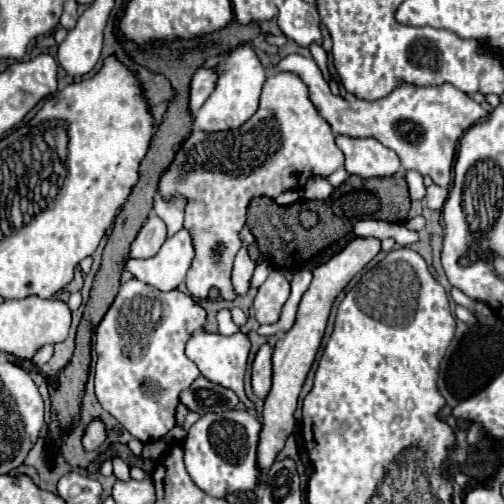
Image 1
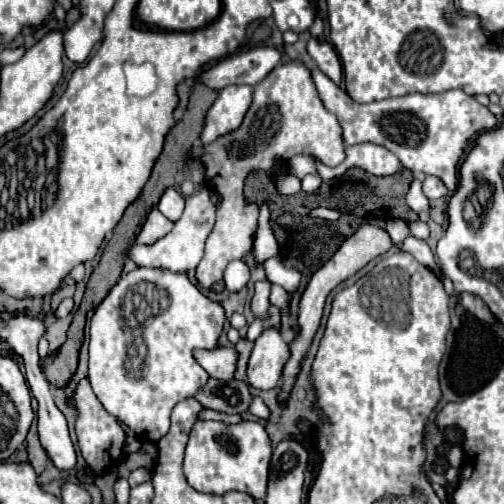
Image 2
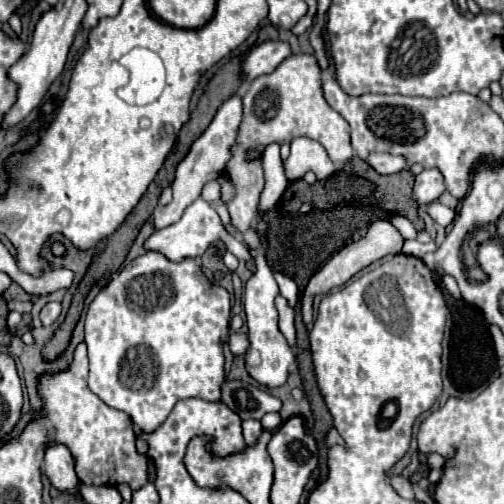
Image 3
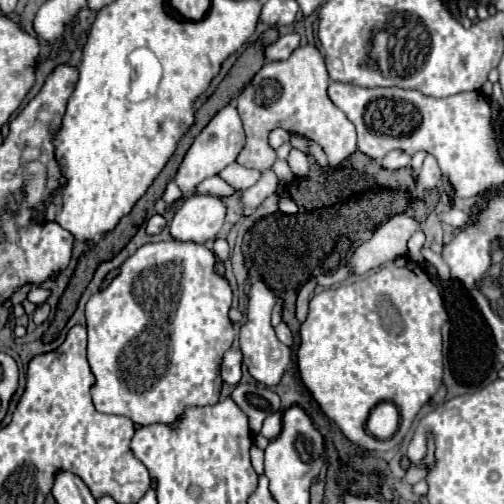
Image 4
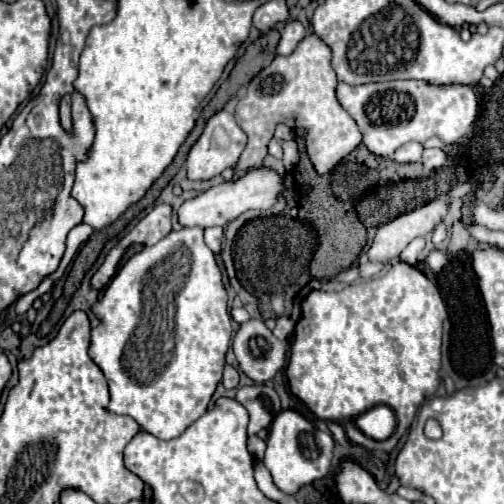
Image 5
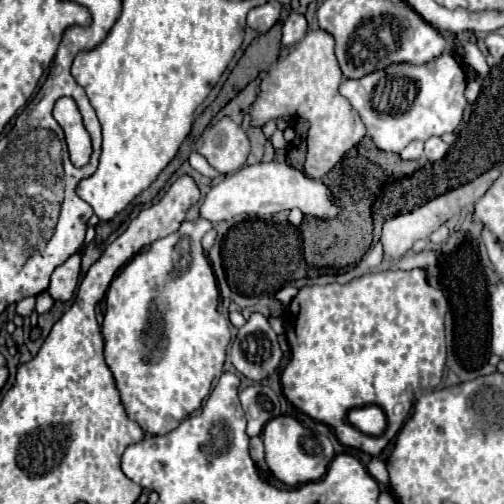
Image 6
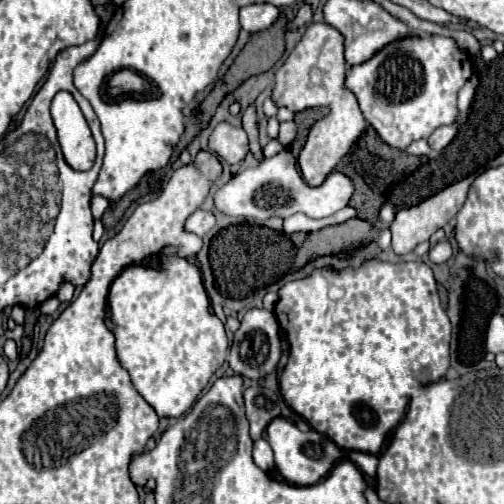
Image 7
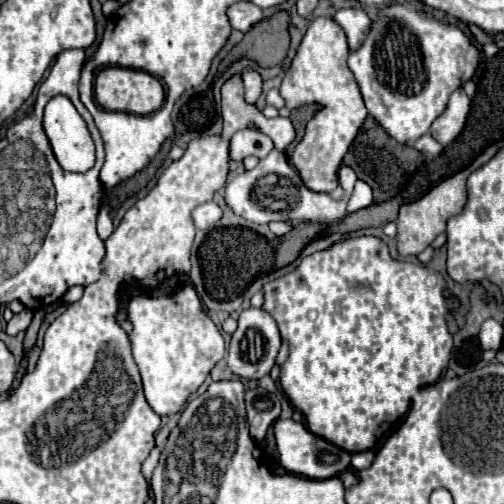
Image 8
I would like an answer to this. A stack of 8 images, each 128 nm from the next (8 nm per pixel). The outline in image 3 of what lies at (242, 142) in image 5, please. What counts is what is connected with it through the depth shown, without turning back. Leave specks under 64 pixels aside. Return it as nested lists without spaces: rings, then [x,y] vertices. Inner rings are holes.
[[[234,94],[232,98],[228,98],[216,112],[214,120],[210,122],[210,126],[202,132],[200,138],[194,140],[194,144],[190,146],[188,154],[184,156],[184,160],[178,164],[176,168],[176,178],[172,182],[172,190],[174,190],[174,198],[168,206],[156,206],[154,214],[152,214],[152,222],[156,228],[164,228],[164,226],[170,226],[174,222],[180,220],[180,216],[184,214],[186,206],[190,206],[202,192],[204,184],[216,180],[226,164],[230,162],[232,158],[232,148],[236,144],[236,136],[238,136],[238,126],[242,122],[242,100],[238,94]]]

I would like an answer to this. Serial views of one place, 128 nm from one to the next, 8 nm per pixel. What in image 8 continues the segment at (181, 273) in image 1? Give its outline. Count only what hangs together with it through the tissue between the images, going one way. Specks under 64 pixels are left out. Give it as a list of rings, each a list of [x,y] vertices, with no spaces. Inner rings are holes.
[[[272,150],[266,158],[258,162],[256,168],[238,174],[230,184],[226,184],[226,204],[246,220],[256,224],[268,224],[272,220],[292,220],[292,222],[320,222],[320,224],[334,224],[346,218],[346,204],[352,194],[356,172],[350,166],[342,166],[338,170],[340,186],[344,188],[342,200],[332,200],[326,194],[312,192],[304,186],[298,172],[288,164],[288,158],[280,150]]]

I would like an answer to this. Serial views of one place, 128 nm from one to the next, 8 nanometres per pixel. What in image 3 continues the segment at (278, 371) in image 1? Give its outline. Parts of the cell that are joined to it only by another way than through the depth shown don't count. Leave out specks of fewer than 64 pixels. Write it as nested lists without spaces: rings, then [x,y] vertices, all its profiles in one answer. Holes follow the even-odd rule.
[[[376,220],[376,222],[368,228],[368,234],[366,234],[362,240],[344,246],[338,254],[334,254],[334,256],[330,258],[330,262],[328,262],[322,270],[318,270],[318,272],[310,278],[310,282],[308,282],[308,286],[306,286],[304,294],[302,294],[302,318],[304,318],[304,324],[312,324],[312,314],[314,314],[314,312],[312,312],[312,298],[314,298],[316,294],[322,294],[322,292],[328,292],[328,290],[334,288],[334,286],[346,284],[346,282],[348,282],[354,274],[358,274],[362,268],[370,266],[372,262],[376,262],[376,260],[380,260],[380,258],[384,258],[384,256],[388,256],[388,254],[400,254],[400,252],[402,252],[402,246],[404,246],[404,238],[402,238],[402,234],[398,232],[398,228],[396,228],[394,224],[388,222],[388,220]]]

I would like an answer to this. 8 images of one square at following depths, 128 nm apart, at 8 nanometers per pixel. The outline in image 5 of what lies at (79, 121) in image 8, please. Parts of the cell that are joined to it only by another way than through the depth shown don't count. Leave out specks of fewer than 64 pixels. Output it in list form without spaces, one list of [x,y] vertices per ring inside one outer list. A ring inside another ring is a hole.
[[[68,94],[61,99],[59,116],[62,128],[64,128],[66,132],[72,132],[71,97]]]

